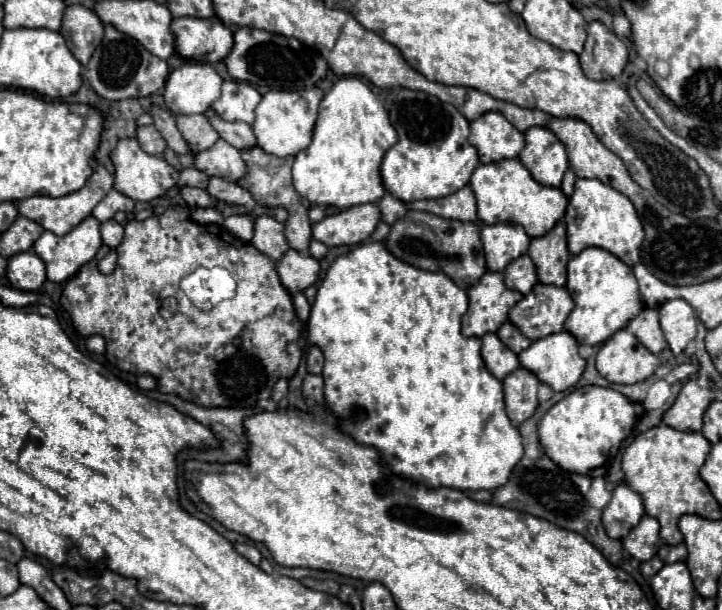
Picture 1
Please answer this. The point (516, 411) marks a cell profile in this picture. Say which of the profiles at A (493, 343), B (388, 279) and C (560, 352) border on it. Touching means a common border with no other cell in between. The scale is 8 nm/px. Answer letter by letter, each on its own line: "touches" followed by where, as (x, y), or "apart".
A: touches (511, 372)
B: touches (505, 407)
C: touches (531, 372)

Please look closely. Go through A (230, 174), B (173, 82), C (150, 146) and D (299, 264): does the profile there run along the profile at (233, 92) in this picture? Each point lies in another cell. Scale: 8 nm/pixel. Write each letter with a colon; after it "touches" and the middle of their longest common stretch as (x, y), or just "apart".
A: apart
B: touches (218, 96)
C: apart
D: apart

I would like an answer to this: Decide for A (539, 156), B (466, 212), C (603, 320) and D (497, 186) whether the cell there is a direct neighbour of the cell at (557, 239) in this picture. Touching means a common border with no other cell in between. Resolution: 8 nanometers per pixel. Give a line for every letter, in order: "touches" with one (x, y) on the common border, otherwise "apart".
A: apart
B: apart
C: touches (566, 270)
D: touches (546, 232)

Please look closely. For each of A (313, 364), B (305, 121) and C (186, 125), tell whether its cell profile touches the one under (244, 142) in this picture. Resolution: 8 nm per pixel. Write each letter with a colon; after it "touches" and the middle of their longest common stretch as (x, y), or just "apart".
A: apart
B: touches (254, 134)
C: touches (213, 125)

